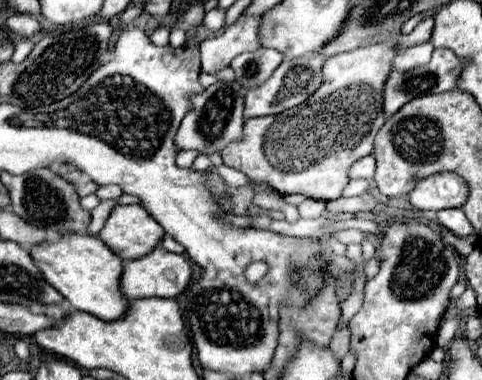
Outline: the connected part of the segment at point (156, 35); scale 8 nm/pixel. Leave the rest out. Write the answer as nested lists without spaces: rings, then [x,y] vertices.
[[[161,26],[151,34],[151,42],[155,46],[165,46],[169,44],[170,28],[168,26]]]

